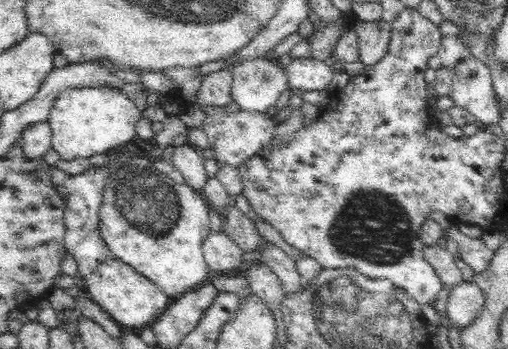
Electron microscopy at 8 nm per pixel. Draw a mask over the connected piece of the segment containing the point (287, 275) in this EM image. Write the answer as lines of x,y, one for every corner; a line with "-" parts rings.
263,241
259,244
259,246
263,245
267,247
262,254
260,262
271,267
271,270
279,277
284,296
299,292
304,286
296,267
296,261
271,242

